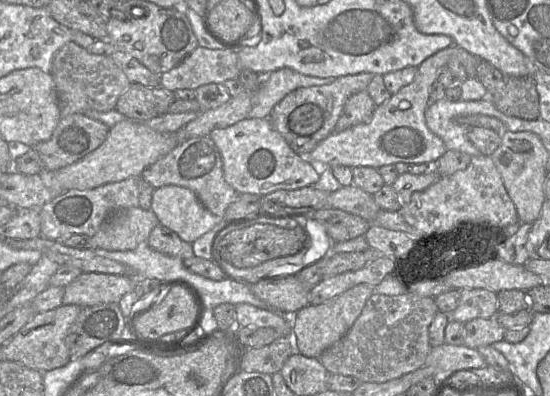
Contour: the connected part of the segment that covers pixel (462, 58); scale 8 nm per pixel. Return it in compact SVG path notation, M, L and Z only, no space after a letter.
M456 45L447 47L425 59L418 67L414 80L392 94L388 100L375 107L370 120L350 127L342 132L333 132L306 155L306 160L319 167L347 166L372 167L379 169L385 165L399 162L421 164L436 162L447 151L441 138L426 125L425 111L430 101L430 88L437 80L442 68L447 67L450 59L462 63L468 77L476 78L476 68L480 60Z

